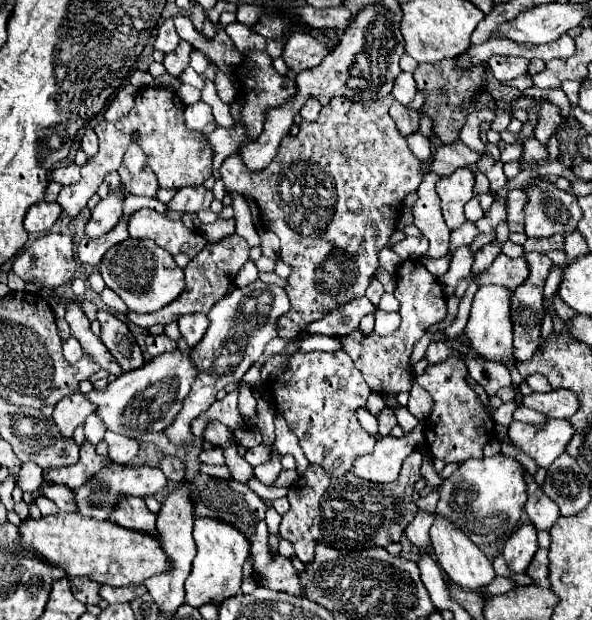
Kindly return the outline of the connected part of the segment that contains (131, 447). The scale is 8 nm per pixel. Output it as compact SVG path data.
M106 430L104 434L104 442L110 448L110 460L118 462L118 464L130 464L132 458L138 452L138 442L120 434L114 434L110 430Z

